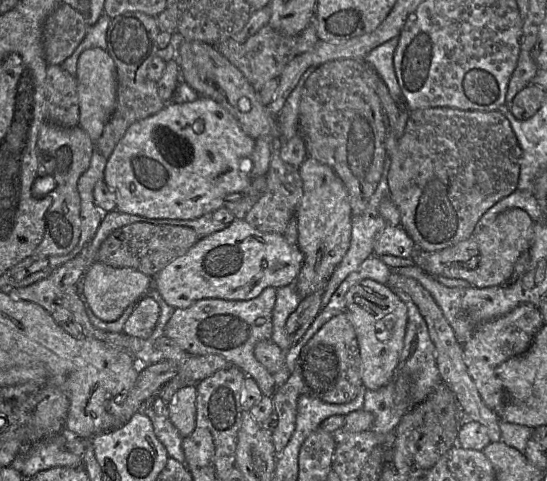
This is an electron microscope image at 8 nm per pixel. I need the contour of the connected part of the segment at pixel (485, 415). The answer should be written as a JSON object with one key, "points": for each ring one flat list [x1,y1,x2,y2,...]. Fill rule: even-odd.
{"points":[[395,270,391,271,387,285,405,291,418,306,420,313,427,323,429,335,436,348,436,360,440,377,443,383,445,383,453,392,461,408,464,419,475,421,483,425,487,429,487,434,491,442,501,441,501,420,495,411,489,409,485,405,480,397,476,385,464,362,462,345,458,341,453,328,444,317,441,309,434,301,431,294,417,280,399,274]]}

